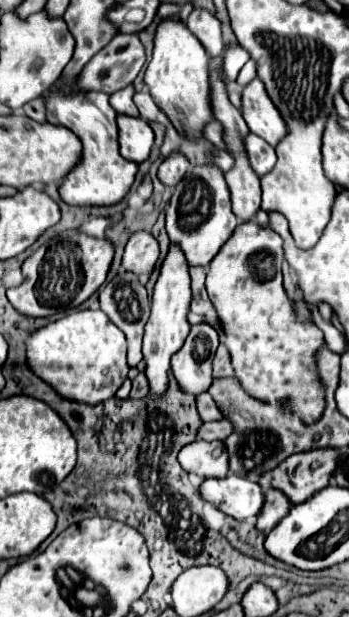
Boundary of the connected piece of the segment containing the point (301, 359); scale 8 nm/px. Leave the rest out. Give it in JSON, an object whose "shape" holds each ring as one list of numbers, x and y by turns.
{"shape":[[257,222,239,224,229,242,211,260,207,272,207,294,217,310,221,334,231,354,235,378,245,392,259,402,273,404,293,414,303,424,313,424,325,410,325,384,317,372,317,350,325,344,323,332,313,322,303,322,295,314,295,302,287,296,281,276,283,240,273,230,263,230]]}

